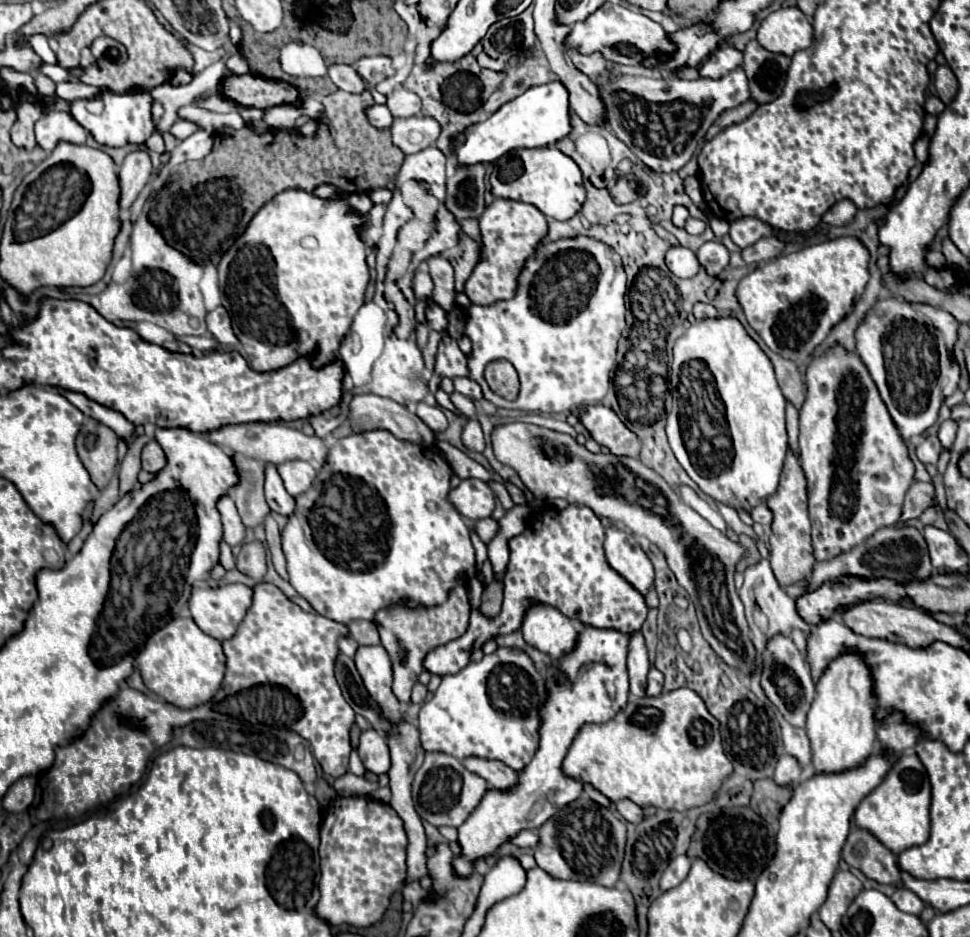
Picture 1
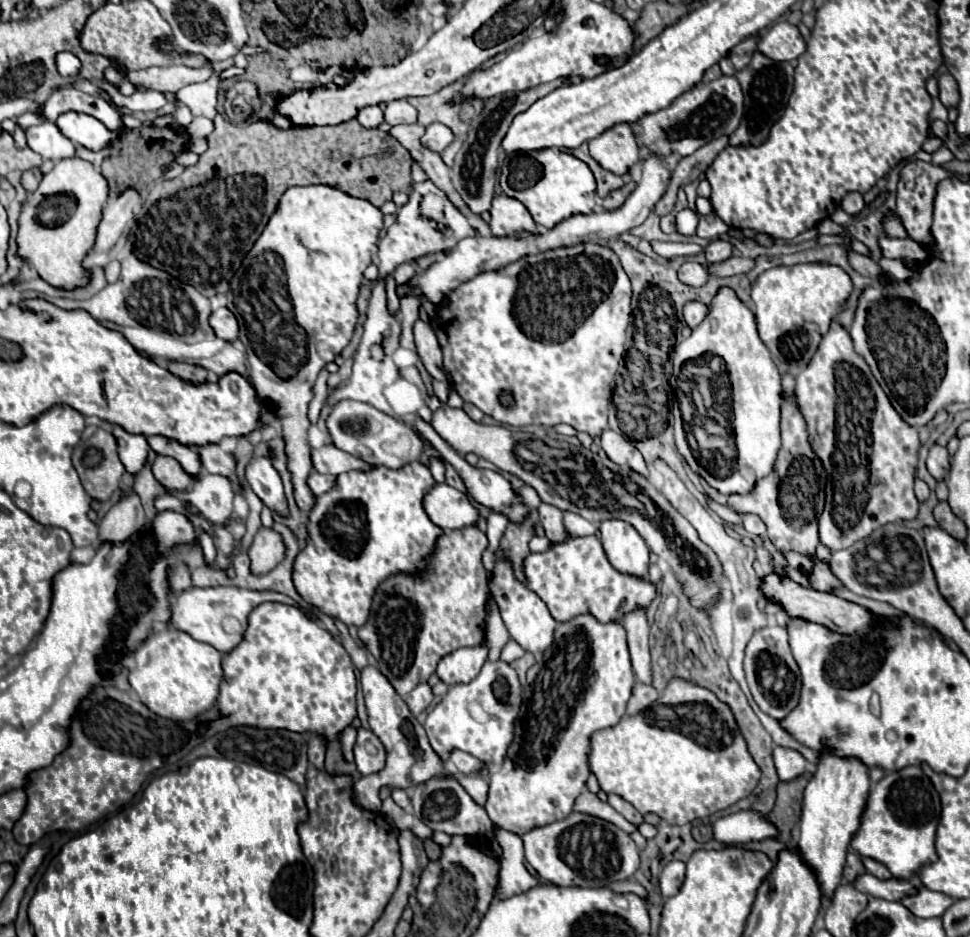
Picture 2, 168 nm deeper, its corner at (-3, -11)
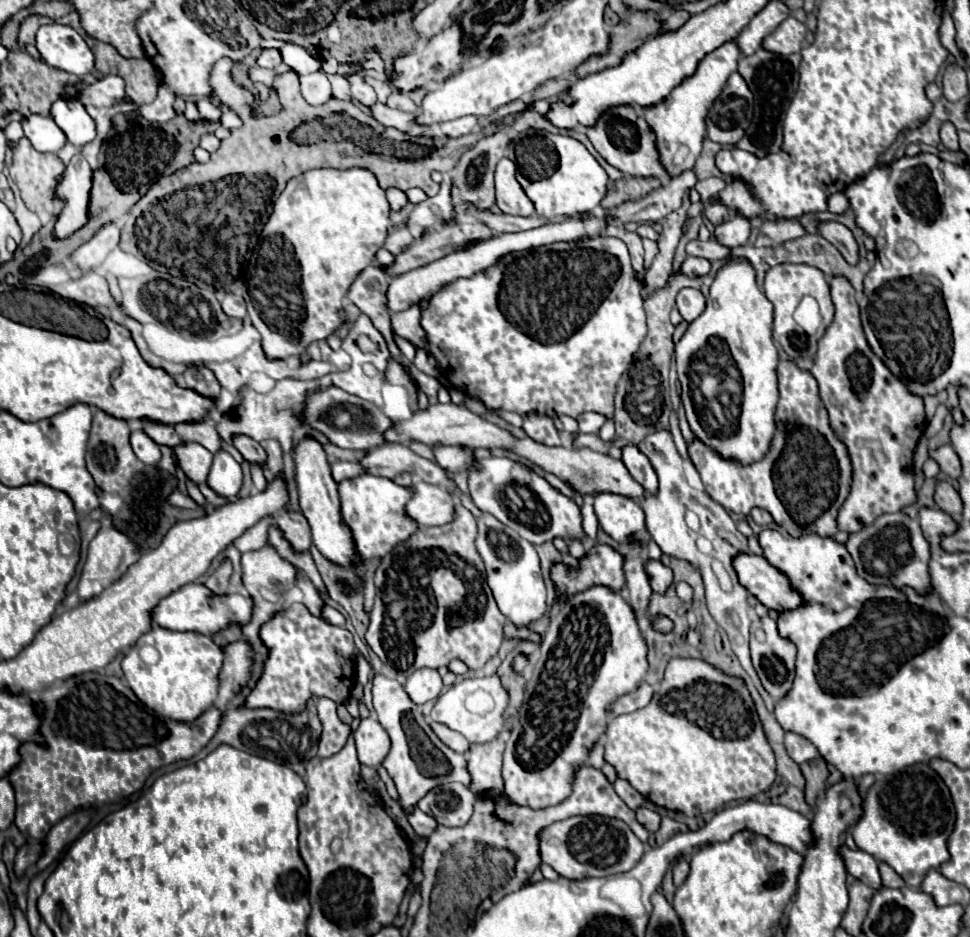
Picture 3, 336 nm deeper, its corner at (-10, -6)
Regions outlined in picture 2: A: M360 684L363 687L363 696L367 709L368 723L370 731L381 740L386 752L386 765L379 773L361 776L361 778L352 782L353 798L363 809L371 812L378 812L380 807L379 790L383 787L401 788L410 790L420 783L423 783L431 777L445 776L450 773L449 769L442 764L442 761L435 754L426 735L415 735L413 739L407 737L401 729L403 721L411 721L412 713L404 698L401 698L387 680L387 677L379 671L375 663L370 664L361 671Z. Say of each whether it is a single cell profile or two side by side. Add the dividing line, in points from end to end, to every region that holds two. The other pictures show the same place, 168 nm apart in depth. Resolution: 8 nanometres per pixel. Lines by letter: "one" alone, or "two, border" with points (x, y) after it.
A: one

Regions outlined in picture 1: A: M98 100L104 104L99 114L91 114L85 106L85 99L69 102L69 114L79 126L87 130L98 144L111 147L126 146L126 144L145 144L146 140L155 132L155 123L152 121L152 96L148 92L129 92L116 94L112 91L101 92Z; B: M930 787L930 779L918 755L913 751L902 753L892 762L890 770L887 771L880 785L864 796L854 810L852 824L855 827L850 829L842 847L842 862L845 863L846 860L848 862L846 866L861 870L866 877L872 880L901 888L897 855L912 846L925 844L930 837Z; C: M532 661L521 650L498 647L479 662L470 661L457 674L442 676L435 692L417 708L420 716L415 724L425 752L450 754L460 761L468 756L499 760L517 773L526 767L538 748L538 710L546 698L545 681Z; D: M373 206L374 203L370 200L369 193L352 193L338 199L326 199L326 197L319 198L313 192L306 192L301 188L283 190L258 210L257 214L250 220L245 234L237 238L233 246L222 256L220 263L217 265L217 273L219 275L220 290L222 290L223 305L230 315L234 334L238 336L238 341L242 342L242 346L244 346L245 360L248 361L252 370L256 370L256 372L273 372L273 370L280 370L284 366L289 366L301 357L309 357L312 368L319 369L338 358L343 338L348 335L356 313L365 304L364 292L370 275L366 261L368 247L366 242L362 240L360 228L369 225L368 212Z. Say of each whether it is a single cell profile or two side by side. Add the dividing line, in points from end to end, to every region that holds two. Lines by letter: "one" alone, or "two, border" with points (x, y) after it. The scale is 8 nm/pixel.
A: one
B: two, border (855, 827), (869, 831), (896, 855)
C: one
D: one

